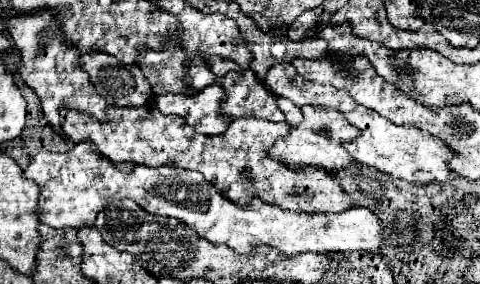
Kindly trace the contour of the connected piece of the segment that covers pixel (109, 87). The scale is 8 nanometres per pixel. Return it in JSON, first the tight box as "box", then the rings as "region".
{"box":[80,52,152,108],"region":[[[94,52],[80,56],[80,66],[90,74],[90,82],[108,104],[138,108],[152,96],[150,84],[136,64],[122,66],[114,56]]]}

